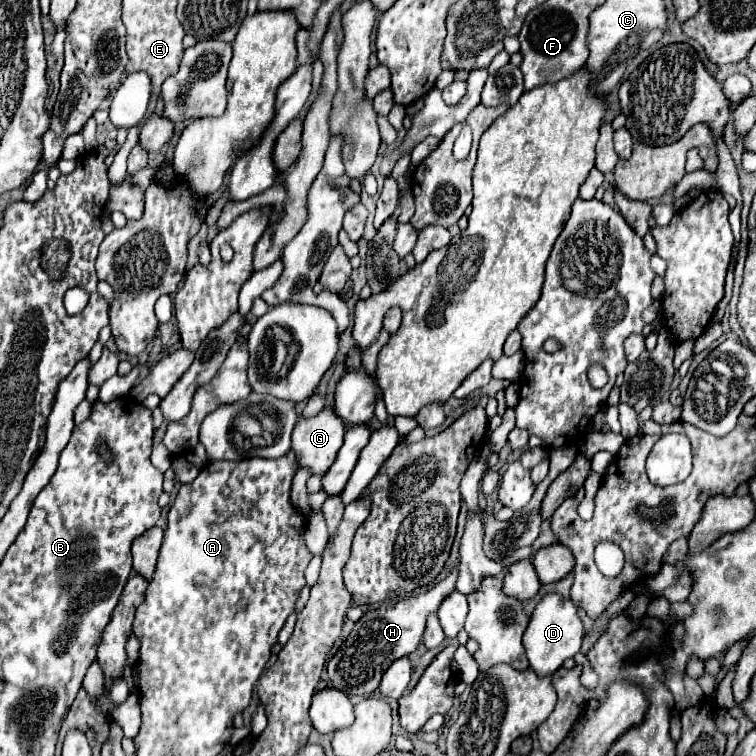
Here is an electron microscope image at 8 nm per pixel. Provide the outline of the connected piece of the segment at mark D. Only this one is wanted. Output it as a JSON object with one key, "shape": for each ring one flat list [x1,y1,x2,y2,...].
{"shape":[[560,594,544,596,542,602,532,612,530,624,524,632,524,648,530,660,530,668,542,678,554,674,564,664,564,660,580,652,582,636,584,628,578,618,578,608,574,608,574,604,570,604,570,600,564,600]]}

